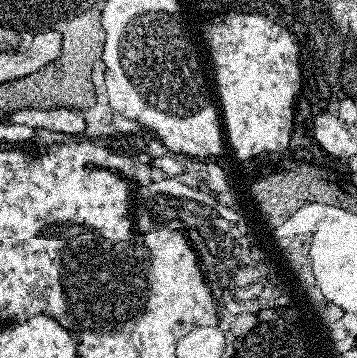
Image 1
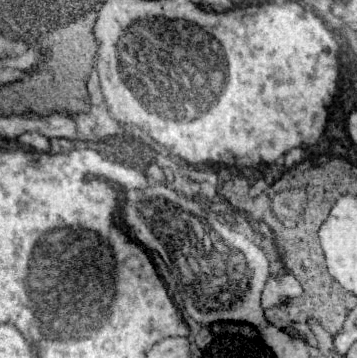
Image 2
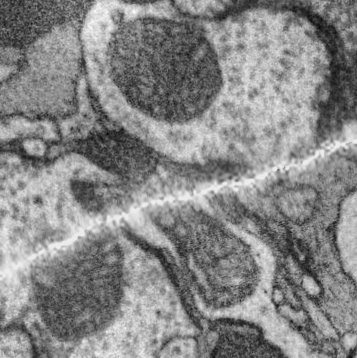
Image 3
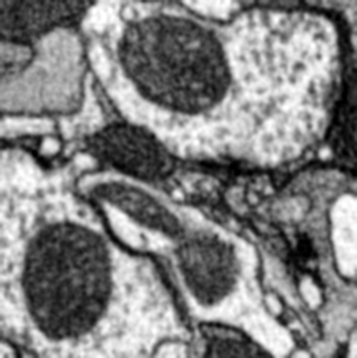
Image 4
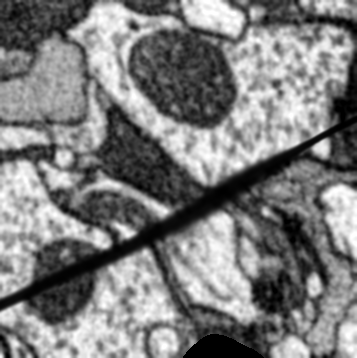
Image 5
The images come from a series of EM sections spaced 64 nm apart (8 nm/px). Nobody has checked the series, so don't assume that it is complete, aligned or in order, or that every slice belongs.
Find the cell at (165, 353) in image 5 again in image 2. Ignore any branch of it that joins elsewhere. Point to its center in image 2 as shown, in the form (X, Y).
(168, 357)

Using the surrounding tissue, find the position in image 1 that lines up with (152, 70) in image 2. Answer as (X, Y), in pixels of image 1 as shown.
(155, 63)

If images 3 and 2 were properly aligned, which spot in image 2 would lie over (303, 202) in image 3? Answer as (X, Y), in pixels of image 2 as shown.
(294, 205)

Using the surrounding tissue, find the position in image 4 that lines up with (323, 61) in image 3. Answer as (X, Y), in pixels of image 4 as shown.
(332, 58)

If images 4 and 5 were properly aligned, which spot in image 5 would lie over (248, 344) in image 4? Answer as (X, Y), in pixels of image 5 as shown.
(241, 331)

